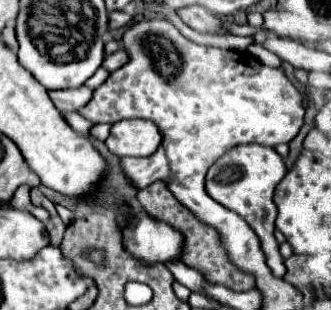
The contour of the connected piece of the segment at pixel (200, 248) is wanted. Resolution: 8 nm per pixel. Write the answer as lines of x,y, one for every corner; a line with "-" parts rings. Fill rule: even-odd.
157,180
153,182
153,186
147,186
143,190
139,190
139,196
137,196
143,212
147,212
147,216
151,216
153,220
163,220
167,222
169,226
177,228
177,232
183,234
183,254
181,254
181,260
183,264
187,264
189,268
195,268
197,272
203,274
203,278
209,282
209,284
221,284
221,286
227,286
227,288
233,288
235,292
245,292
249,288
255,286
255,280
251,274
245,274
245,272
239,272
229,260
227,260
227,254
225,250
221,248
221,242
219,242
219,236
217,232
213,232
213,228
207,228
203,226
187,208
183,208
175,198
173,194
167,190
165,182
163,180

